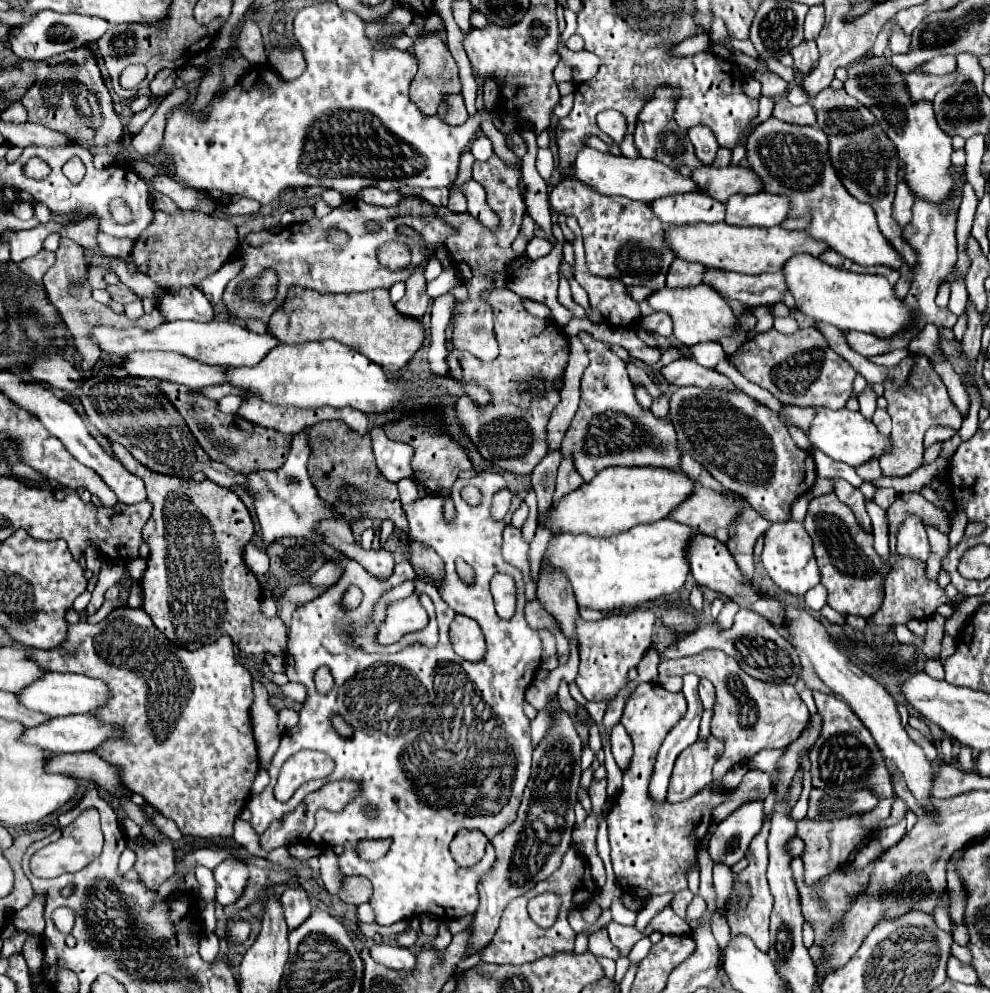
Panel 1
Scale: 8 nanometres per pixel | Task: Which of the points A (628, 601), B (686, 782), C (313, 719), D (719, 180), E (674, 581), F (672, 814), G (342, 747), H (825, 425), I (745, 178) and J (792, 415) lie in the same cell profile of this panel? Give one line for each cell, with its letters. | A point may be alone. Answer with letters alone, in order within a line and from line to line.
A E
B
C G
D I
F
H
J

